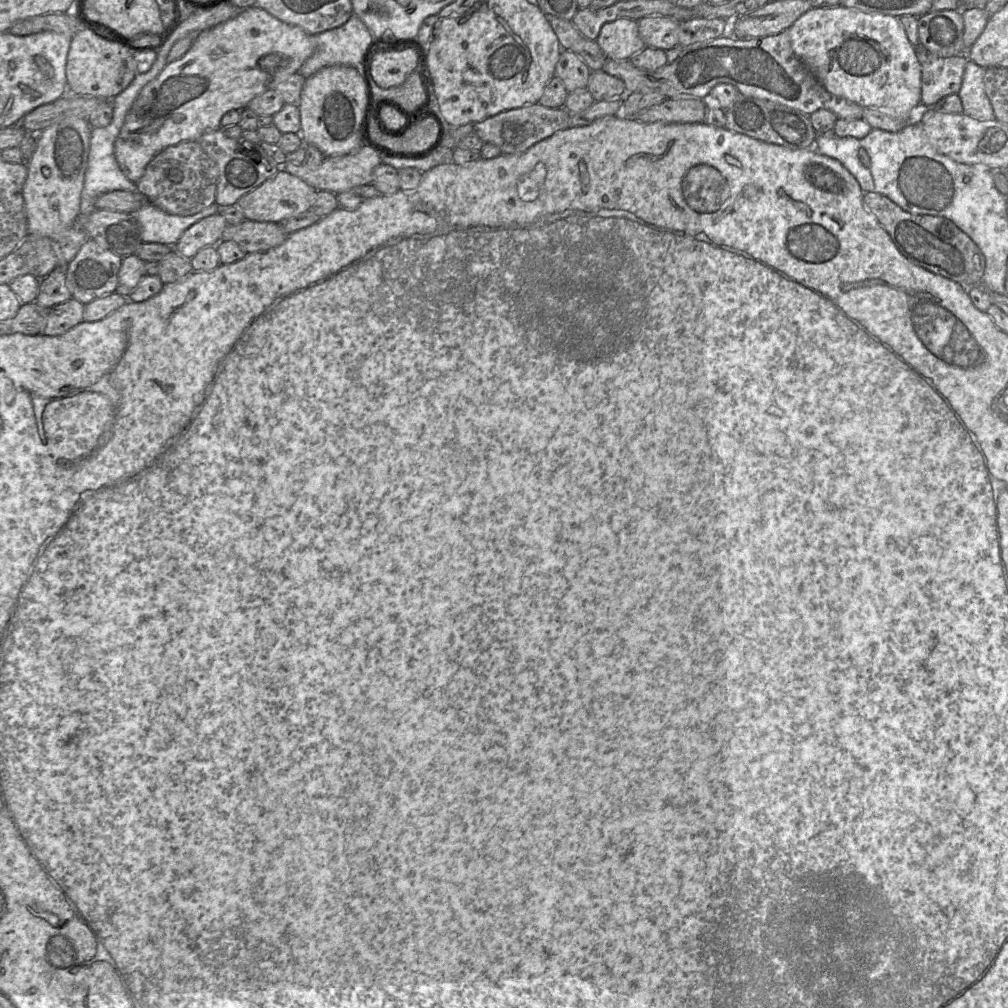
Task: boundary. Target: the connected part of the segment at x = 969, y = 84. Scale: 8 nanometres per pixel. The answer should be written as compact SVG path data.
M968 60L964 69L961 88L957 93L962 102L962 113L979 121L996 119L993 107L985 93L985 70L986 68Z

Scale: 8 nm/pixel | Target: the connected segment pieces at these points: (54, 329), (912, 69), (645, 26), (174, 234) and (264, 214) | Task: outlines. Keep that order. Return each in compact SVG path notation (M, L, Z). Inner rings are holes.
M73 297L49 309L43 335L59 336L83 322L85 305Z
M841 5L811 8L789 28L789 36L795 55L829 93L855 102L863 108L883 110L900 122L919 123L919 114L928 108L921 104L922 69L919 51L909 41L898 17Z
M646 16L637 21L639 35L646 47L667 51L679 45L680 21L666 16Z
M214 202L196 214L180 216L164 212L150 203L144 203L140 209L131 214L139 223L142 243L175 246L190 226L206 217L220 213L221 209Z
M279 169L273 177L242 196L233 206L237 206L241 210L246 220L281 223L309 211L316 198L316 192L312 186L302 179Z

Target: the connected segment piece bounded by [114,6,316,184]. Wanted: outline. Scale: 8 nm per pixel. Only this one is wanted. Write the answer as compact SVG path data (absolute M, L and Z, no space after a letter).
M256 6L247 7L243 9L237 16L210 29L202 31L185 54L174 61L169 62L161 73L140 91L131 109L127 113L123 126L114 145L115 158L123 174L131 182L137 184L137 182L143 176L149 162L154 158L155 155L164 150L166 147L175 145L181 141L198 141L203 134L221 128L220 121L225 113L230 110L242 110L246 108L248 103L254 97L269 89L275 89L275 86L278 83L285 80L290 75L297 73L302 64L314 52L314 35L316 34L308 34L302 28L287 24L274 17L266 10Z

